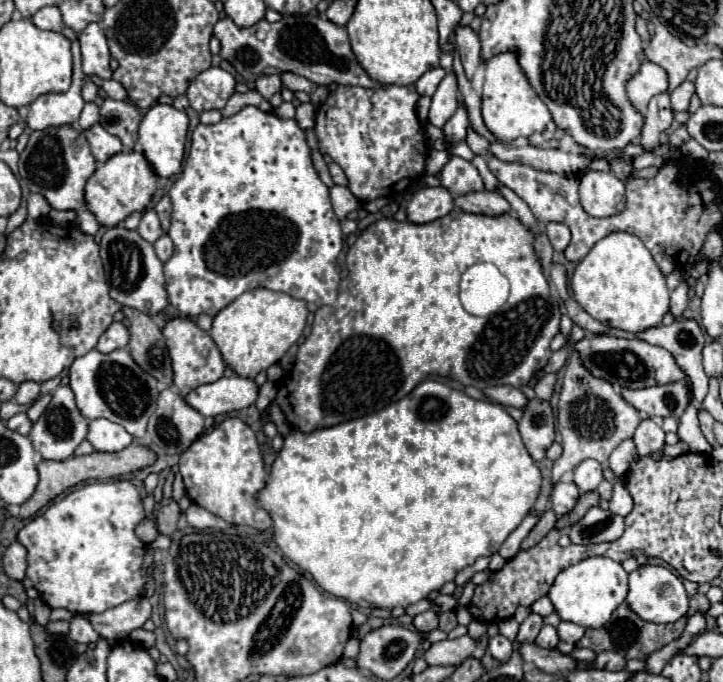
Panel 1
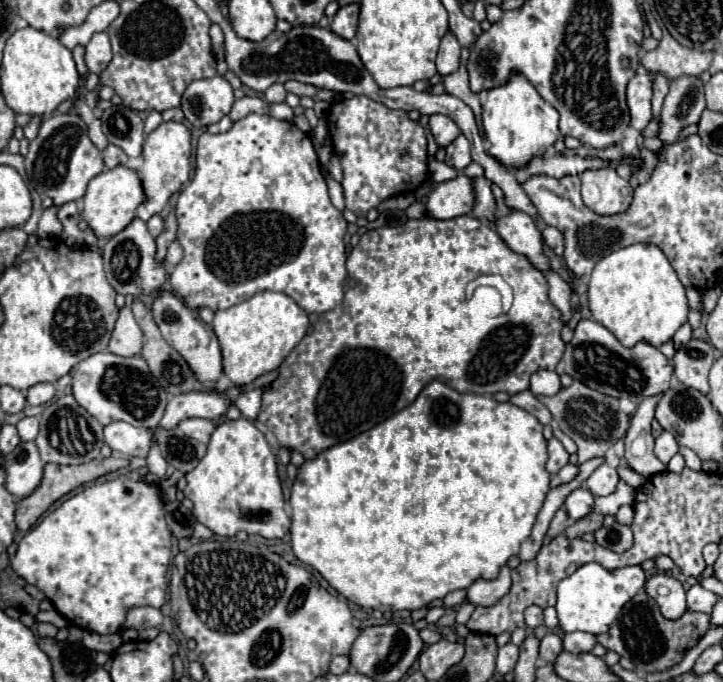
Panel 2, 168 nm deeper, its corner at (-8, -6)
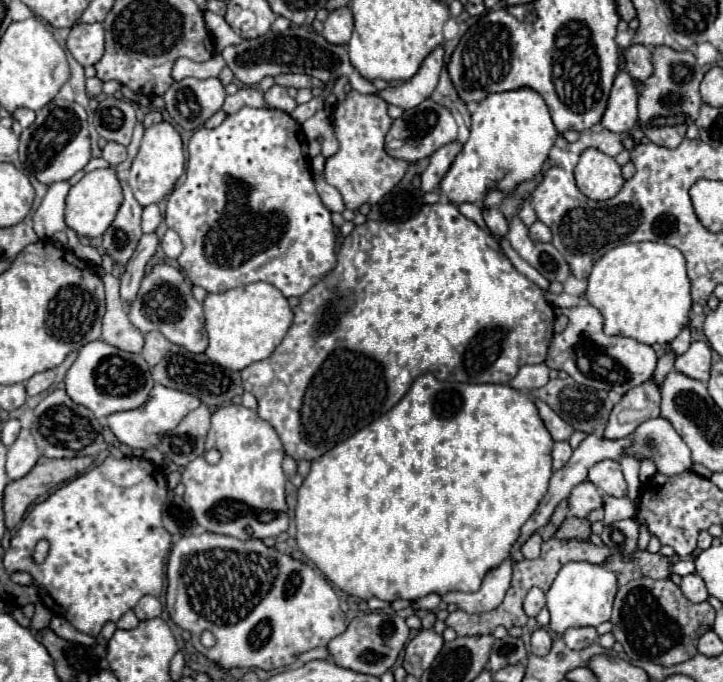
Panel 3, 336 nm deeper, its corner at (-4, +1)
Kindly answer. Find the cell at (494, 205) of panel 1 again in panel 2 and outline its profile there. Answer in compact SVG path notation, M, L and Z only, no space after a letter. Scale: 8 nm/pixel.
M523 211L501 215L495 219L495 231L515 253L525 255L539 271L549 269L549 261L543 255L541 247L541 233L529 215L525 215Z

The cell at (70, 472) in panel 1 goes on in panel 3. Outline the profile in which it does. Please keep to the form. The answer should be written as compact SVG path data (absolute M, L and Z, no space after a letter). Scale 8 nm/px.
M41 456L39 462L35 464L35 468L27 476L7 484L5 496L3 496L5 526L9 530L15 528L35 498L39 498L41 494L49 492L51 488L55 488L71 478L75 478L77 474L85 472L91 466L91 462L93 462L93 458L87 458L87 456L63 458L63 460L53 460L53 458Z

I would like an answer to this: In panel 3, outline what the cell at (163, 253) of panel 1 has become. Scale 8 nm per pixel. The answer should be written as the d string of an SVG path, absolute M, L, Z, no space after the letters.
M167 230L163 240L161 240L161 246L163 246L163 252L169 256L169 258L177 258L183 250L183 242L181 238L173 232L173 230Z

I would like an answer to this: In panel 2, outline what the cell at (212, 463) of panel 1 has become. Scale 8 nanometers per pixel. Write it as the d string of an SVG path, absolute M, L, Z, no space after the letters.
M241 417L237 421L225 421L221 423L213 435L211 443L207 447L205 457L199 461L199 465L187 473L187 487L183 489L185 497L193 501L195 517L203 525L207 525L213 533L223 537L235 537L239 531L247 531L249 535L261 535L267 539L281 539L289 531L289 517L285 513L285 501L281 493L281 483L277 475L277 463L275 457L263 437L263 433L251 423L249 419Z

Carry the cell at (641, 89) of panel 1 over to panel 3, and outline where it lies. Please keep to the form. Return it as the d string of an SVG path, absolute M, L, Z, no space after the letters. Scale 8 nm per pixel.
M621 70L615 76L607 100L607 110L603 112L601 118L603 128L611 132L629 132L637 124L637 98L639 98L637 82L625 70Z

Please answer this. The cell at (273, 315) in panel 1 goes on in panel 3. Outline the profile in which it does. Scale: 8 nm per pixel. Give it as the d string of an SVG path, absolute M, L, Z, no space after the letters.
M267 282L231 288L223 294L207 294L203 300L203 310L205 330L209 336L205 354L229 370L243 370L251 362L269 358L293 322L293 312L287 298Z

